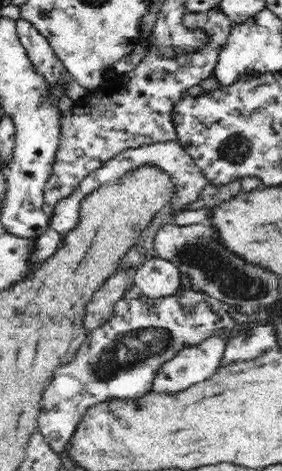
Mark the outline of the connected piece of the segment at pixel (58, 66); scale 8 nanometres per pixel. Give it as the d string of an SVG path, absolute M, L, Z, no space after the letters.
M24 17L16 20L17 33L22 41L22 45L26 47L30 59L37 67L37 70L48 79L48 83L54 89L56 100L62 96L60 88L56 86L56 82L65 82L68 74L67 69L63 66L63 62L56 56L48 39L40 34L40 31L34 23L24 19Z

